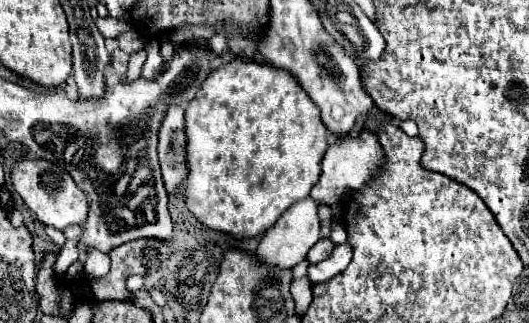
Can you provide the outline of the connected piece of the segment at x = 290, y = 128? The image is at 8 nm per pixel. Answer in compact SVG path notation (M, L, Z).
M250 60L246 64L222 64L220 68L216 68L206 82L202 84L202 90L198 90L198 94L192 98L192 102L186 108L186 134L188 134L188 166L190 166L190 174L186 180L186 202L188 202L188 210L208 228L214 230L222 230L226 234L238 236L238 238L252 238L258 236L260 232L268 230L278 218L280 214L292 206L292 202L298 202L302 198L306 198L312 190L312 186L318 182L320 178L320 162L326 154L326 146L328 146L328 130L320 120L320 110L318 106L310 100L310 96L306 96L304 88L300 86L300 82L296 80L296 76L288 70L276 68L268 62L262 60Z

